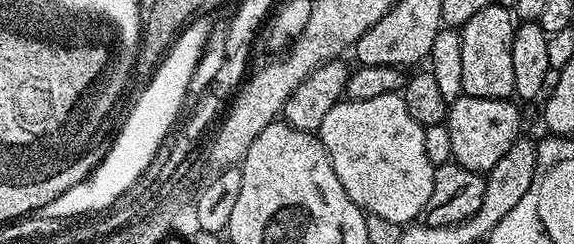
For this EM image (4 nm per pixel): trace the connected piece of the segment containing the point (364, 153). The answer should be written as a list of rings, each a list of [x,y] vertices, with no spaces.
[[[402,93],[373,100],[340,100],[321,120],[317,137],[327,150],[337,180],[359,209],[400,224],[411,224],[424,213],[433,192],[435,167],[425,156],[423,127],[409,116]]]

